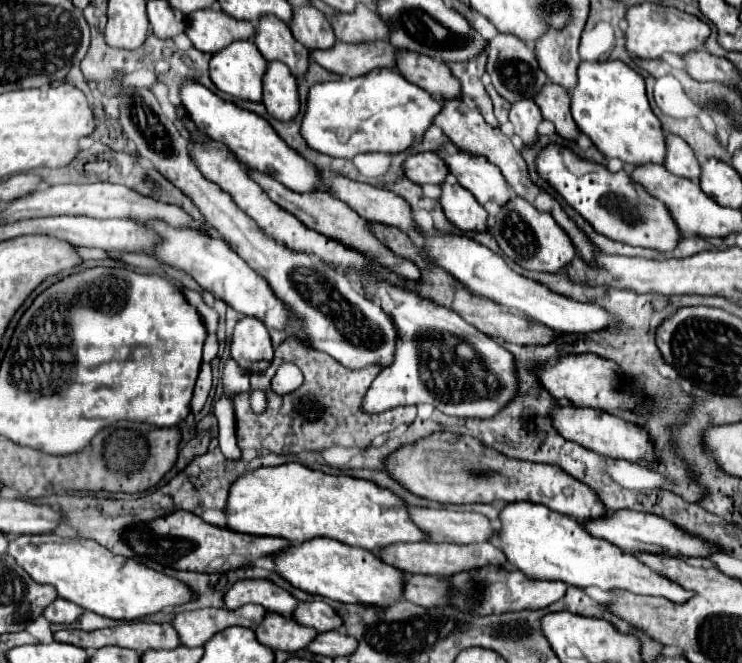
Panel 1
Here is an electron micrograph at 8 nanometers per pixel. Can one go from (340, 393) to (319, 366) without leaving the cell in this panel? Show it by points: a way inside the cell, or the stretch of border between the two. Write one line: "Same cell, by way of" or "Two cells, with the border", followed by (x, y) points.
Same cell, by way of (328, 383)

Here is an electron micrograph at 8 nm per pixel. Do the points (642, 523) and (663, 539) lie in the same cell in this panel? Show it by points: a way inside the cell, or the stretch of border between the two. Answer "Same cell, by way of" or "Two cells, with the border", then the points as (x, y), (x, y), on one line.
Same cell, by way of (652, 529)

